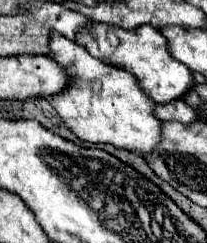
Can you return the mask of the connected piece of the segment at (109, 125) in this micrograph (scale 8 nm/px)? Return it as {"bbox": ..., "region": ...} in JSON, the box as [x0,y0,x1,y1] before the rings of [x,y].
{"bbox":[49,33,161,155],"region":[[[51,33],[49,37],[49,59],[63,65],[63,69],[69,75],[69,83],[61,93],[55,93],[49,99],[53,109],[59,113],[63,123],[81,139],[89,143],[109,143],[121,149],[137,151],[141,155],[147,155],[161,137],[161,121],[153,115],[151,97],[143,93],[131,77],[131,73],[103,63],[87,53],[77,43],[67,41],[67,37],[61,37],[59,33]]]}

